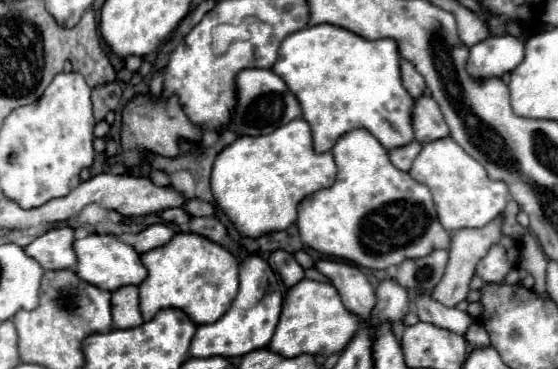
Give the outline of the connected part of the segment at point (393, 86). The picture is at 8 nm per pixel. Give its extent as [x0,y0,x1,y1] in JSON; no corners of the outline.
[272,24,414,152]

